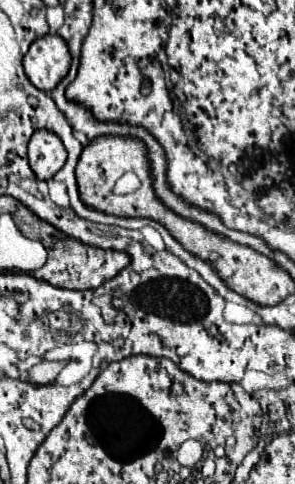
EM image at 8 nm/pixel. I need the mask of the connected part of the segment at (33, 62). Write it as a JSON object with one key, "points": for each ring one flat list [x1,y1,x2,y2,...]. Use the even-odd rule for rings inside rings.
{"points":[[57,33,35,39,23,59,23,67,37,89,53,91,71,67,71,53,65,39]]}

